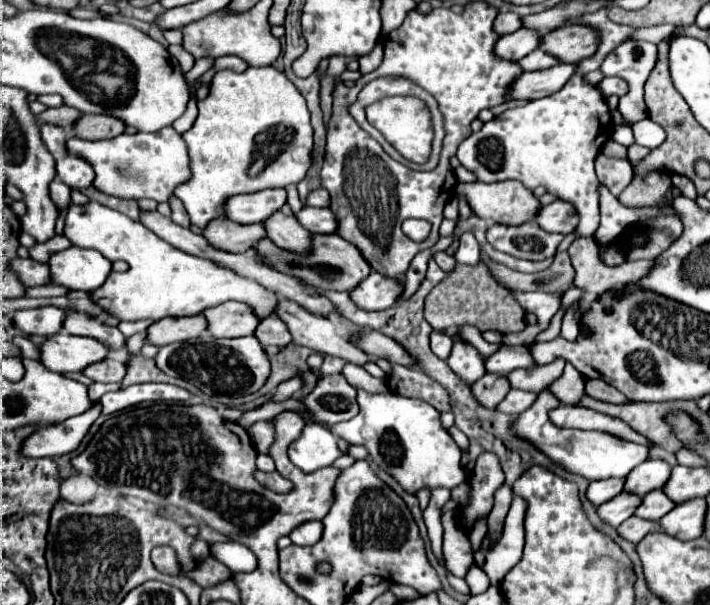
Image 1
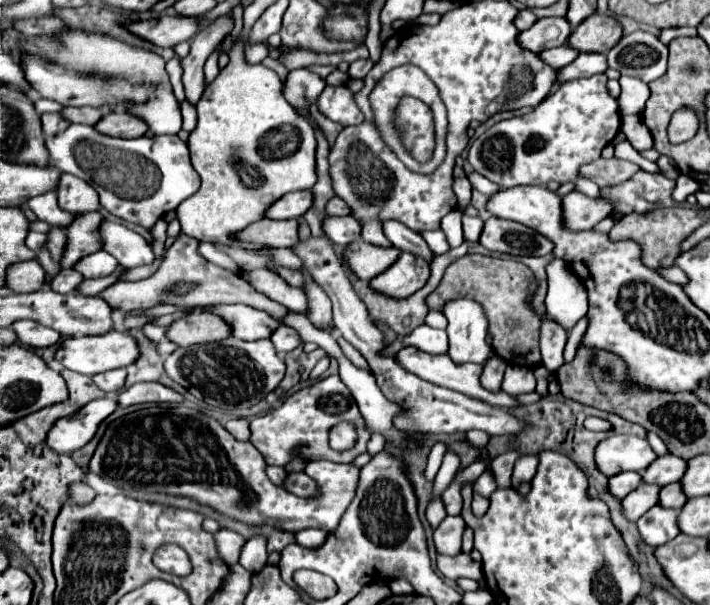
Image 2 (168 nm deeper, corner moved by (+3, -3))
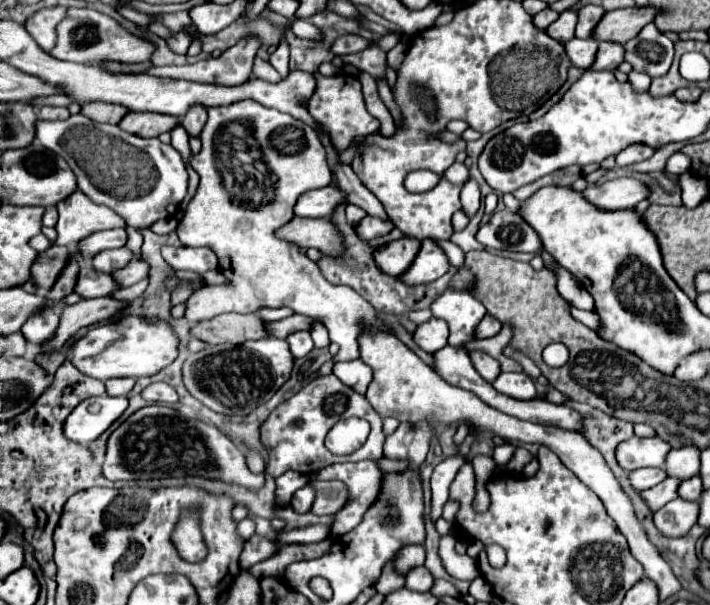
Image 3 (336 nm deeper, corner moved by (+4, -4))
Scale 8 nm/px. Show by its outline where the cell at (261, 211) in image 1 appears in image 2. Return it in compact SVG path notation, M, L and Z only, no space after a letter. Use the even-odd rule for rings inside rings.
M293 191L293 193L287 193L285 197L277 199L267 211L265 211L265 217L269 219L285 219L285 217L279 217L279 215L303 215L309 207L311 207L311 201L313 201L313 195L309 191Z

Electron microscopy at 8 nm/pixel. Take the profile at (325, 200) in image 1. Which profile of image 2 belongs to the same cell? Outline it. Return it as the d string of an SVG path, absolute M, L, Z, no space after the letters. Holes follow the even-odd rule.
M331 197L327 201L327 215L349 215L349 207L345 205L343 199Z

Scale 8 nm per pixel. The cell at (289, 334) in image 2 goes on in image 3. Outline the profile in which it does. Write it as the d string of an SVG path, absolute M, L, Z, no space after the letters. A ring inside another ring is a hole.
M298 332L298 334L290 334L290 338L286 338L288 344L290 344L290 350L296 358L304 358L312 352L314 348L314 342L312 342L312 336L310 332Z

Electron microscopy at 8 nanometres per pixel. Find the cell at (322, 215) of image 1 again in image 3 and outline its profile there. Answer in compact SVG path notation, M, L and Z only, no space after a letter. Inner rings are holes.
M366 216L358 226L358 234L362 234L362 238L366 240L374 240L380 236L386 236L390 230L394 228L392 220L382 220L382 218L374 218L374 216Z

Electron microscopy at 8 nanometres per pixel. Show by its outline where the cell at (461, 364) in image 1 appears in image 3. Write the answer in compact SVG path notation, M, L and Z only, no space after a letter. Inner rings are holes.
M448 286L430 306L436 318L442 318L450 326L450 346L464 346L474 338L478 322L484 318L486 308L468 290L456 290Z

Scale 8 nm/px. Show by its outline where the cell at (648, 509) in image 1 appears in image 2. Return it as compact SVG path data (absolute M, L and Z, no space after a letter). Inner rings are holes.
M679 483L665 485L659 493L659 505L665 509L681 509L685 501L687 497L683 497L683 491L679 491Z

